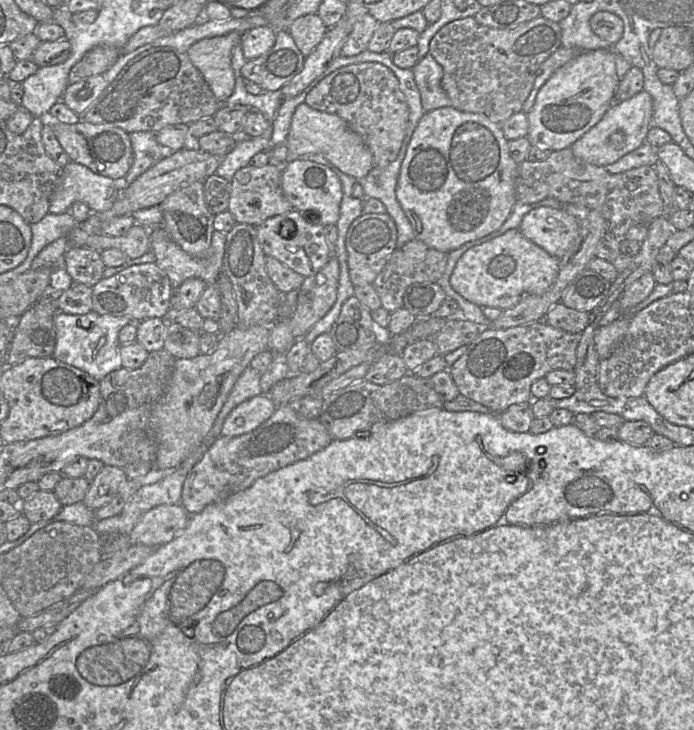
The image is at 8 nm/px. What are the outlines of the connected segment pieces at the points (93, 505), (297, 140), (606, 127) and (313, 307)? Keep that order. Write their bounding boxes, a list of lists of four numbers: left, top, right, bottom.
[[83,466,127,511],[286,102,374,178],[570,90,653,166],[289,254,339,339]]

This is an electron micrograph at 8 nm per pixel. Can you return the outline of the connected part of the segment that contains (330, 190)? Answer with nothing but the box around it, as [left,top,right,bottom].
[282,159,343,225]

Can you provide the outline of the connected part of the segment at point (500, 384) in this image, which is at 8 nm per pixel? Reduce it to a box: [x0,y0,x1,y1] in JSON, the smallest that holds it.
[449,320,581,413]

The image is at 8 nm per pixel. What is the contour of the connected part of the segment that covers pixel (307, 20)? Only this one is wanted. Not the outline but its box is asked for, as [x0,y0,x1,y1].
[288,14,328,57]

